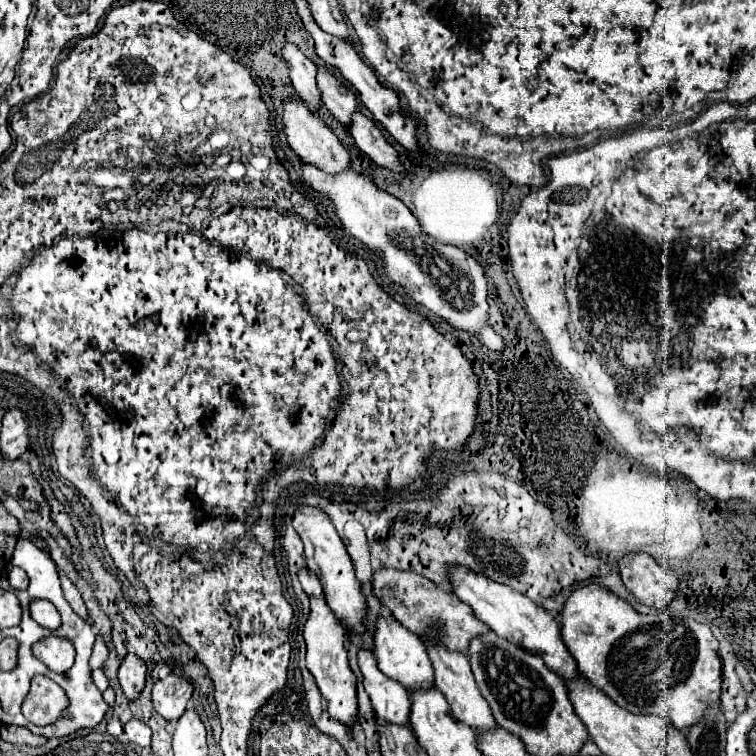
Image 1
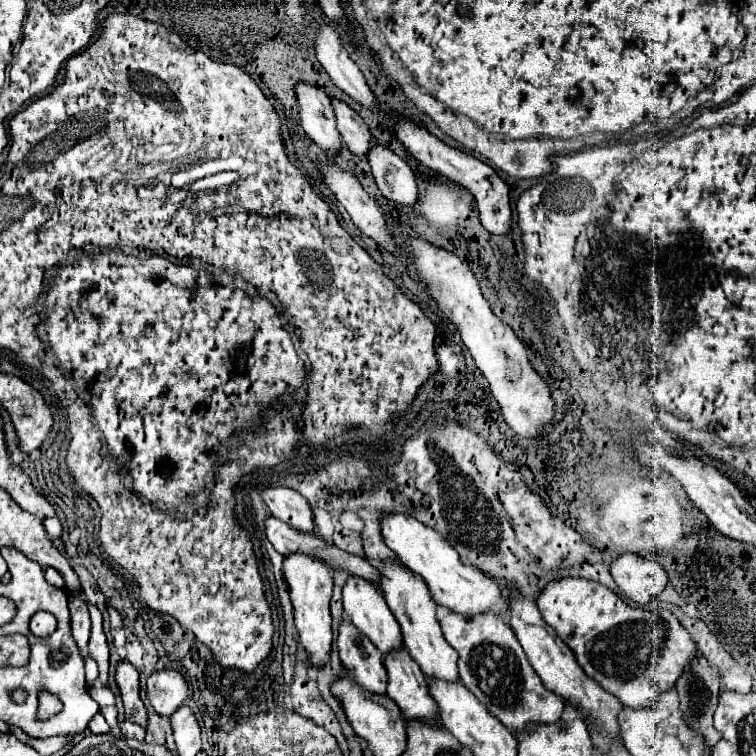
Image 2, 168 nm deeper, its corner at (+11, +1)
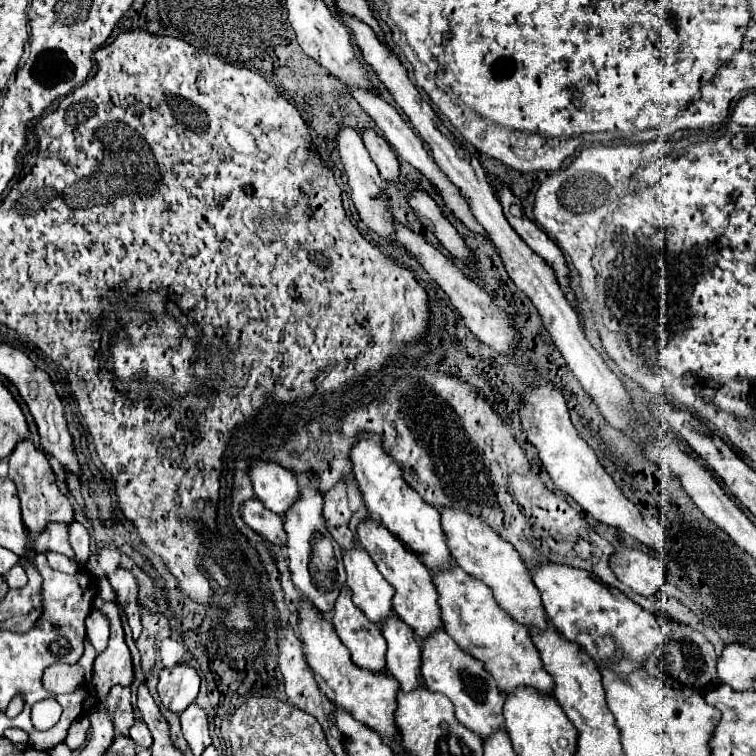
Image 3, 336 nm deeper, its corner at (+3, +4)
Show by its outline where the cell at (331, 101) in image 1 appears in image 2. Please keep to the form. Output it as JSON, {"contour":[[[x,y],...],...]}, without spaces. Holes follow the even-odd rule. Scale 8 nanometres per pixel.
{"contour":[[[332,99],[332,107],[334,107],[336,119],[338,119],[338,129],[342,133],[342,139],[346,143],[348,151],[354,155],[360,155],[360,157],[368,155],[368,151],[372,147],[372,135],[370,135],[368,125],[344,101]]]}

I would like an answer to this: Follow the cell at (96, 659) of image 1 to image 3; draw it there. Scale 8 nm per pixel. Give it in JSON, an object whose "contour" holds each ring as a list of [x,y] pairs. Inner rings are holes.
{"contour":[[[94,598],[92,608],[100,608],[110,622],[110,640],[102,654],[94,660],[94,676],[92,676],[92,692],[96,698],[104,698],[108,690],[116,684],[130,686],[132,682],[132,660],[128,646],[124,644],[124,630],[120,622],[120,608],[116,602],[100,602]]]}

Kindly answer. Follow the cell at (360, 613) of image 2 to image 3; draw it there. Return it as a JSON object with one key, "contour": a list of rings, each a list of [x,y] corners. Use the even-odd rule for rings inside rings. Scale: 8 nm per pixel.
{"contour":[[[362,548],[344,552],[344,568],[348,574],[348,586],[352,590],[352,602],[376,624],[388,620],[392,610],[392,584],[384,582],[384,576],[376,570],[370,554]]]}

